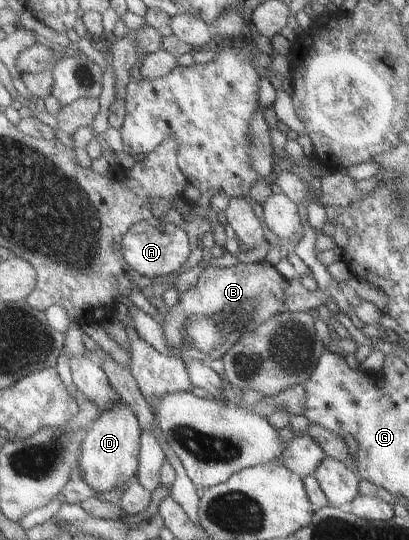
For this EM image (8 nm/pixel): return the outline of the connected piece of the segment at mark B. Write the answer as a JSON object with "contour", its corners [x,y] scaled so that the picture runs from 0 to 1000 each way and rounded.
{"contour":[[[658,485],[579,487],[535,496],[513,489],[491,504],[482,526],[438,543],[438,559],[413,569],[399,589],[399,622],[428,657],[452,669],[509,670],[545,656],[604,615],[648,593],[697,576],[692,537],[702,519]]]}

